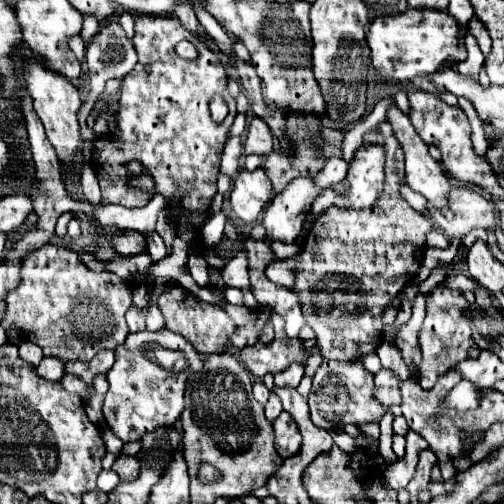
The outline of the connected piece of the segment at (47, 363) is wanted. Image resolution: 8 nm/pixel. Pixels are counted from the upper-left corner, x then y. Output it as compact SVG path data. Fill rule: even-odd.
M42 357L38 365L34 365L34 371L50 381L58 381L64 375L64 363L54 357Z

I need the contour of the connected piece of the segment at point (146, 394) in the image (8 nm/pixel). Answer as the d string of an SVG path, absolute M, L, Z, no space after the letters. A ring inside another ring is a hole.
M168 329L154 331L154 333L130 333L122 345L116 347L116 363L106 373L108 379L108 391L104 395L102 413L108 423L108 427L114 431L116 437L120 437L124 443L128 441L140 441L144 431L150 431L158 425L170 425L180 419L180 413L184 411L184 389L186 389L186 373L178 373L172 369L162 367L158 361L154 361L148 355L148 349L182 349L182 357L188 361L190 369L198 369L202 373L204 359L202 355L178 333L172 333Z

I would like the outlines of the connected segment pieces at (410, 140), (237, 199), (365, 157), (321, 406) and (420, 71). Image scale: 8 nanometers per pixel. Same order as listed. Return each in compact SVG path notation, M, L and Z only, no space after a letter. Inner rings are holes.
M394 103L392 107L388 109L388 121L392 123L392 129L394 129L394 135L398 137L402 149L404 149L404 155L406 155L406 183L410 185L410 189L414 189L416 193L424 195L428 199L430 205L434 205L446 219L452 219L454 217L454 211L448 207L448 193L450 193L450 179L448 175L442 171L442 165L440 161L436 161L430 153L428 153L428 145L420 139L420 135L416 133L414 125L410 123L408 115L404 115Z
M242 169L236 175L230 193L230 203L234 213L242 221L246 223L256 221L260 211L270 203L270 197L272 197L272 185L264 169L256 169L256 171Z
M378 143L360 145L354 151L354 157L350 161L346 181L348 181L348 191L346 193L338 193L334 187L324 189L314 199L312 213L320 215L328 207L340 207L340 209L366 209L366 207L372 207L378 201L378 197L382 195L382 187L384 187L384 147L378 145Z
M324 359L314 373L308 405L312 421L328 431L344 427L348 423L360 425L360 423L380 421L380 417L384 415L382 403L374 397L374 375L362 365L362 361Z
M408 9L390 17L376 17L366 33L370 47L370 61L374 69L388 81L410 81L414 75L430 75L450 57L450 61L464 61L466 49L458 35L458 23L446 11Z

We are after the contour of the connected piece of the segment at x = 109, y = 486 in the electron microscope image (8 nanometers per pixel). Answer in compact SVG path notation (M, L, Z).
M102 469L98 477L98 489L112 491L116 485L118 485L118 473L114 473L114 469Z

